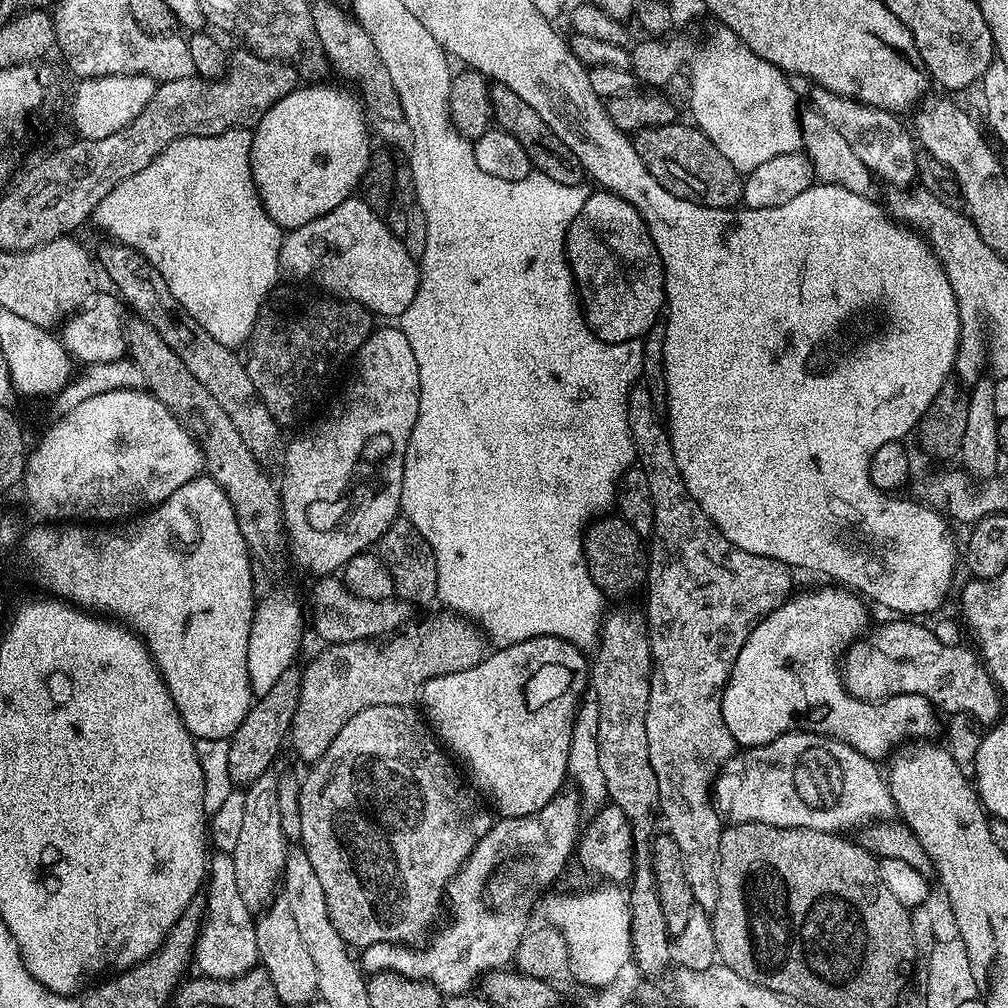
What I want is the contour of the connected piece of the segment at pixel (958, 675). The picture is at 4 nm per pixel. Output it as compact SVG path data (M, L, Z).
M892 618L889 624L873 627L866 638L857 640L842 657L848 694L873 702L883 702L904 692L925 696L937 709L945 708L945 713L965 712L980 726L996 724L1002 713L1002 693L981 657L975 651L967 652L964 646L942 646L931 627L923 628L920 624L923 623L908 618Z

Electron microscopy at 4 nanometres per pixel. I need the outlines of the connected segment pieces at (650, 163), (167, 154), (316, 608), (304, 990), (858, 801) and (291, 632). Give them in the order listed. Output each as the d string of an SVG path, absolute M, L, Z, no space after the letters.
M677 122L642 128L635 133L634 143L638 150L638 158L674 194L683 200L693 200L707 208L732 208L741 203L744 194L742 174L730 162L726 162L723 154L716 149L714 142L706 138L706 134L691 123Z
M227 128L217 136L187 136L181 140L170 142L162 150L162 154L158 154L158 158L154 158L154 162L150 162L150 166L146 166L146 170L138 170L138 174L130 174L130 178L126 178L126 182L118 182L118 186L114 186L114 190L110 190L110 194L106 194L106 198L102 198L102 202L98 202L94 213L94 224L97 224L108 235L105 237L142 253L152 263L154 270L158 270L158 274L162 274L162 278L166 278L166 282L170 286L170 294L174 294L174 298L188 311L190 318L194 318L194 322L201 324L206 330L206 334L210 334L210 338L222 342L222 346L233 350L239 349L239 344L241 347L251 336L258 310L263 306L264 299L272 293L272 289L277 287L279 280L276 279L282 276L280 247L284 236L282 229L272 221L270 214L266 214L266 210L262 206L262 198L258 194L256 183L252 177L251 149L252 132L247 128Z
M332 574L321 576L315 582L317 584L312 588L310 628L324 639L325 645L345 644L351 640L376 642L381 638L391 637L401 631L399 628L411 618L414 612L413 605L399 598L391 600L358 598L345 586L343 579Z
M283 898L273 899L255 917L255 922L259 963L270 974L270 978L274 978L280 1001L285 1006L311 1005L318 996L318 970L314 970L314 961L310 959L310 953L306 951L306 945L298 935L298 925L294 922L294 914L290 914L290 906Z
M807 730L787 732L768 744L749 748L743 754L744 761L739 758L729 760L714 781L714 807L729 825L769 824L844 834L849 831L847 828L859 829L873 822L888 822L897 815L887 779L881 769L880 772L876 769L879 768L877 761L858 754L858 750L831 736Z
M268 596L256 605L250 626L250 642L246 646L246 668L250 678L253 697L258 698L274 687L274 682L282 678L287 668L297 663L296 655L300 652L300 643L306 632L306 612L292 596Z

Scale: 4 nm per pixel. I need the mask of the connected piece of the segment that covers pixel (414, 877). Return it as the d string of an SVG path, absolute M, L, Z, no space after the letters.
M395 704L370 706L354 714L354 718L350 718L350 722L346 722L346 726L338 730L338 738L330 742L330 750L326 750L326 754L322 754L322 758L311 765L309 772L312 773L299 781L302 822L299 843L310 858L310 866L314 866L314 874L318 874L318 882L322 882L322 890L326 890L326 906L330 910L330 922L334 922L334 930L338 930L344 941L356 950L366 949L378 942L412 942L419 932L426 931L440 908L440 900L442 904L448 881L467 864L468 855L475 850L477 842L487 834L494 823L493 817L488 817L487 810L479 808L475 798L464 789L464 784L456 773L457 765L438 743L429 725L419 715L416 717L412 710L411 707Z

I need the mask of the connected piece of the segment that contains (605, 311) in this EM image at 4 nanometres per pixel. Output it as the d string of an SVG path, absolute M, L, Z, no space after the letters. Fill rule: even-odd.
M593 191L574 222L570 222L564 239L564 251L568 265L572 267L580 306L584 309L584 322L602 342L621 344L627 340L640 340L661 319L666 308L662 258L650 238L644 219L634 206L630 206L630 202L612 192Z

